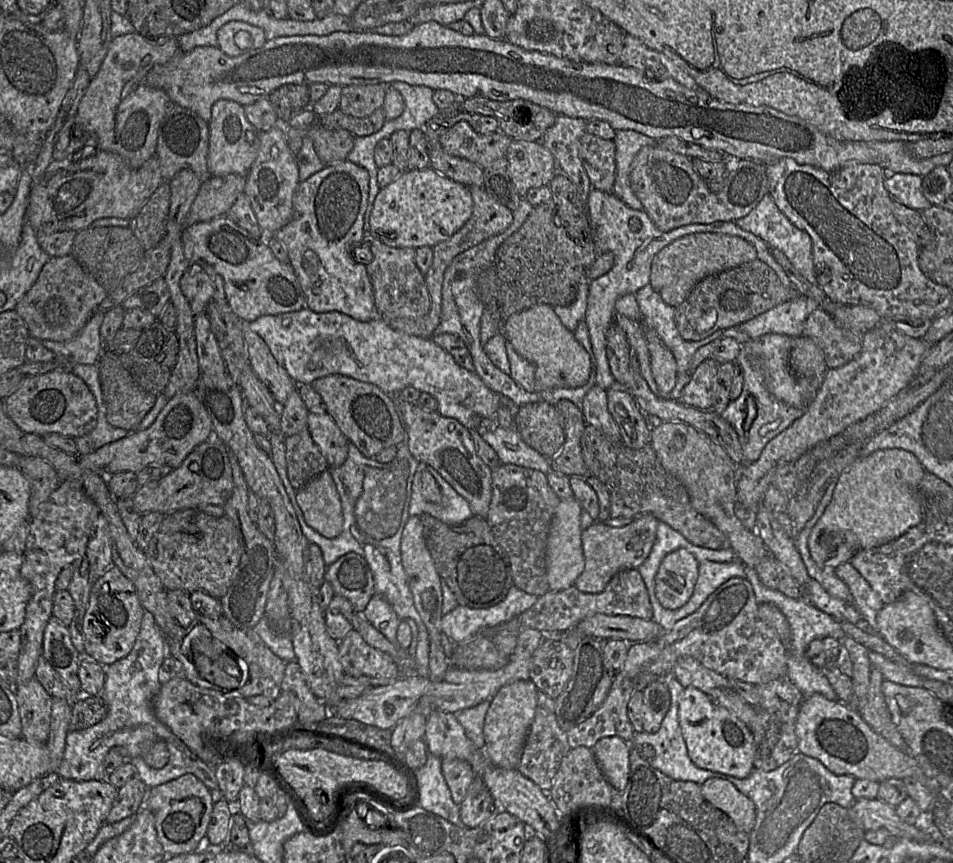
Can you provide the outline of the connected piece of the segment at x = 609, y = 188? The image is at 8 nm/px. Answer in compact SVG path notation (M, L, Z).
M587 132L581 137L579 142L579 156L592 189L604 193L613 193L616 178L615 152L616 148L613 140L605 140Z

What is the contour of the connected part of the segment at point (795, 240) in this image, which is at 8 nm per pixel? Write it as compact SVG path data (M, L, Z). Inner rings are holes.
M771 195L763 197L749 214L738 219L735 223L744 231L750 232L762 239L770 249L781 251L805 280L808 282L816 282L811 237L807 232L797 228L779 210Z

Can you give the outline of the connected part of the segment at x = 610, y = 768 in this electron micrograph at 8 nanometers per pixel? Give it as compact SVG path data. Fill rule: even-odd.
M609 736L598 740L592 749L607 781L616 792L622 792L629 777L630 744L618 736Z

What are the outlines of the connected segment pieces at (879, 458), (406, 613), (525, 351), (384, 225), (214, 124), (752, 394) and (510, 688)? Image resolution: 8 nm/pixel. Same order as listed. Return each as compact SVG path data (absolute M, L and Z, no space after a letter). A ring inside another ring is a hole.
M902 449L878 450L859 457L835 482L832 499L809 537L814 561L834 570L859 551L891 542L923 518L924 505L918 491L925 469L917 457Z
M270 431L268 439L272 449L271 459L293 505L303 535L308 542L321 549L326 566L347 553L356 553L365 559L373 576L375 594L383 596L401 620L411 618L419 628L420 636L414 655L416 675L428 678L429 639L414 605L400 552L401 535L410 517L412 481L420 462L411 454L406 441L398 445L397 454L389 463L380 463L365 457L354 444L349 442L345 462L339 467L328 467L339 494L343 525L337 537L326 538L306 524L296 502L298 490L292 487L287 476L285 438L282 431Z
M540 304L515 313L502 322L502 332L513 348L535 366L536 392L552 388L577 388L585 385L593 371L593 362L587 350L577 341L573 331L563 325L554 306Z
M428 167L423 170L402 172L399 177L382 188L374 201L370 216L370 233L383 244L393 248L434 247L449 240L469 220L473 201L469 189Z
M218 100L211 109L208 169L211 177L238 174L247 176L260 146L260 133L248 121L244 107L231 100Z
M741 346L735 360L744 372L743 389L740 396L730 401L720 414L735 429L742 450L743 464L752 464L761 455L764 447L781 432L803 416L804 410L789 406L777 400L767 389L759 362Z
M519 680L500 688L493 696L485 716L484 753L497 767L517 769L537 706L537 687L531 680Z

